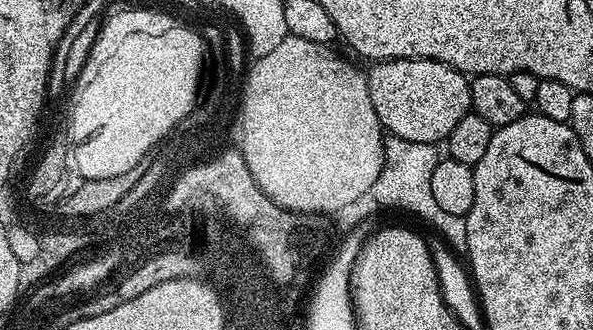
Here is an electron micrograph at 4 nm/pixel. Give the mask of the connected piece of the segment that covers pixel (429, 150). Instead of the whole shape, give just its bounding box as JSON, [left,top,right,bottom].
[384,136,466,253]

